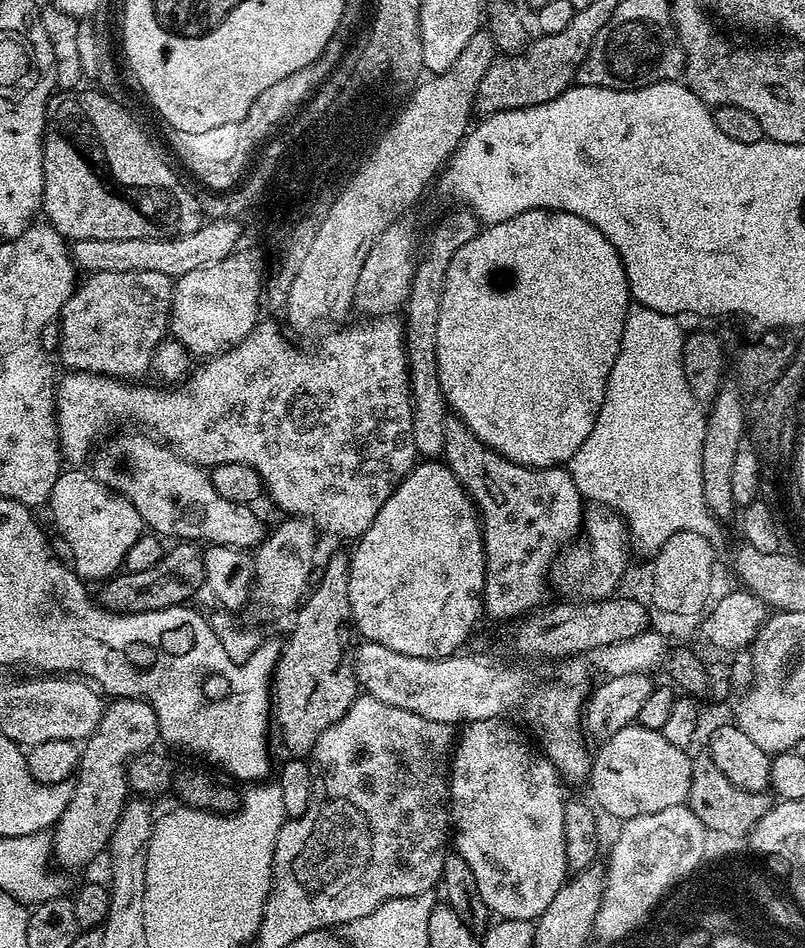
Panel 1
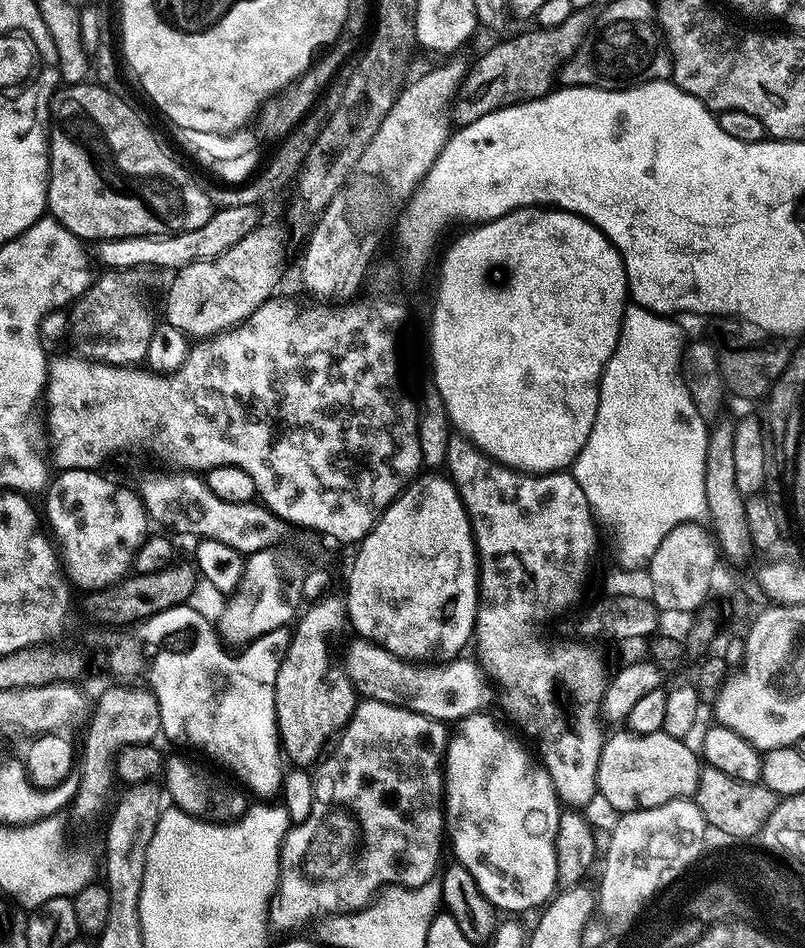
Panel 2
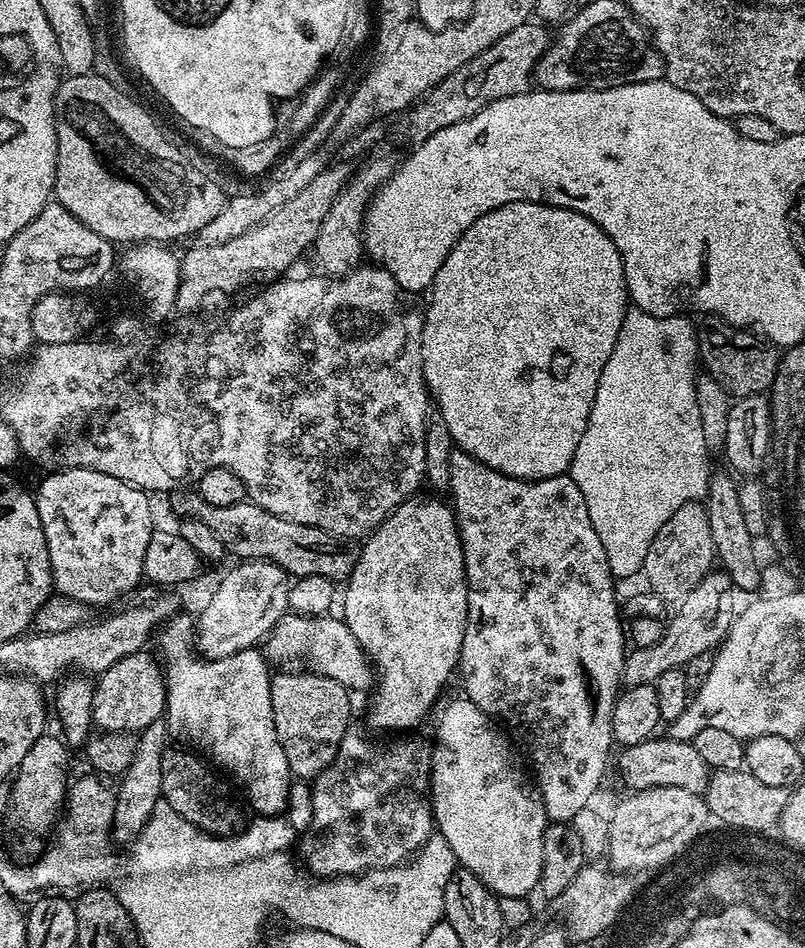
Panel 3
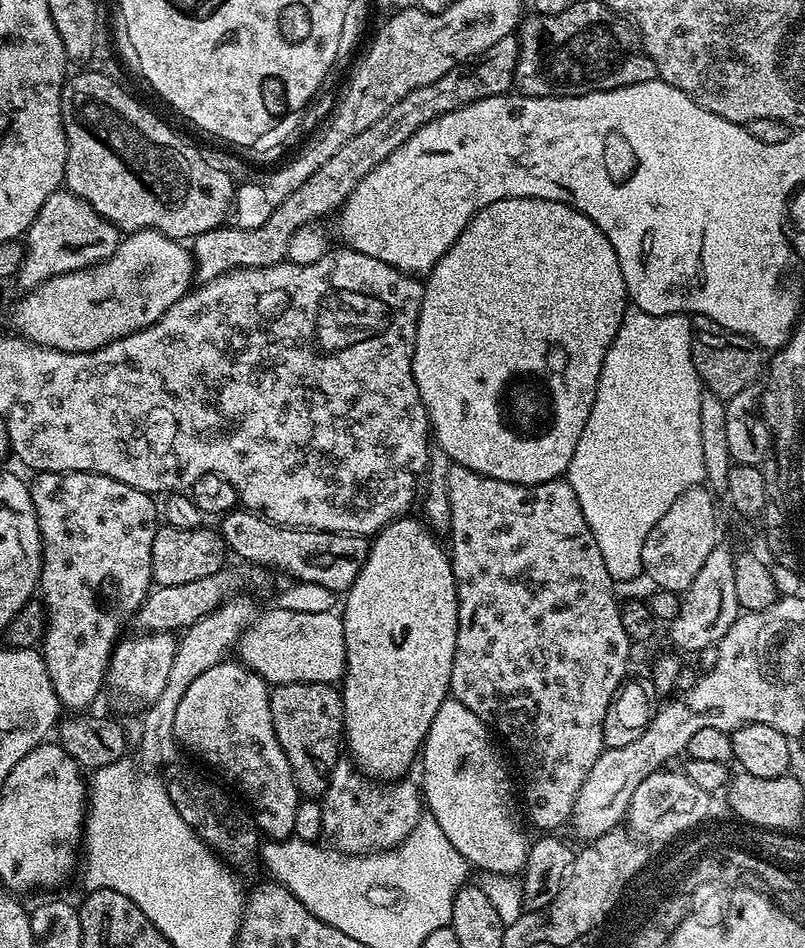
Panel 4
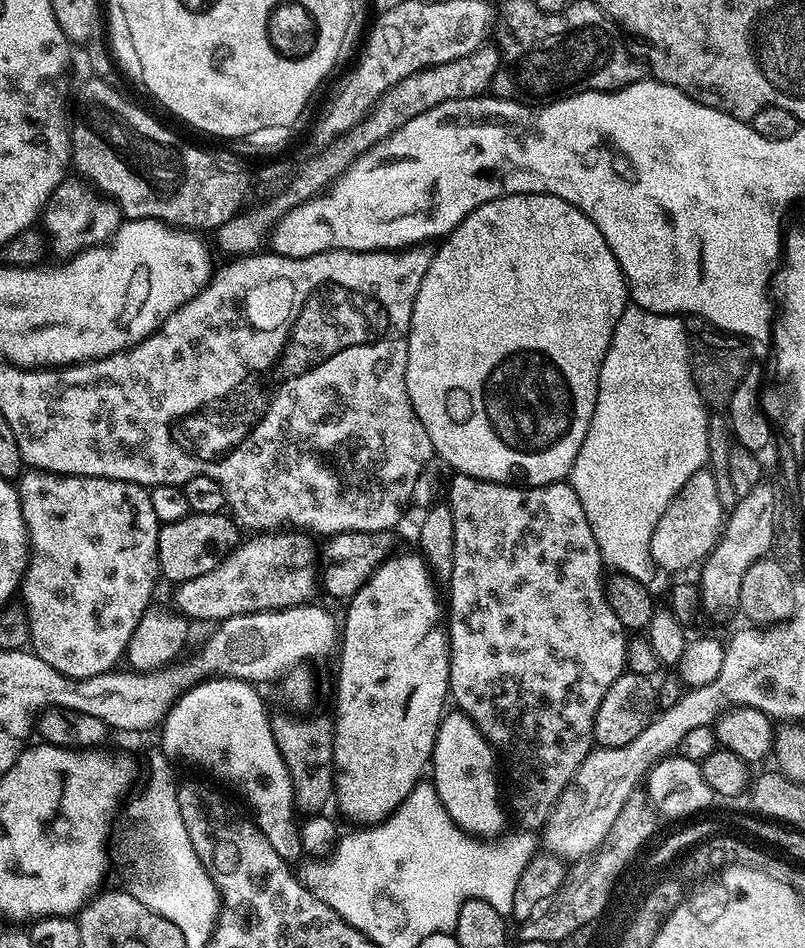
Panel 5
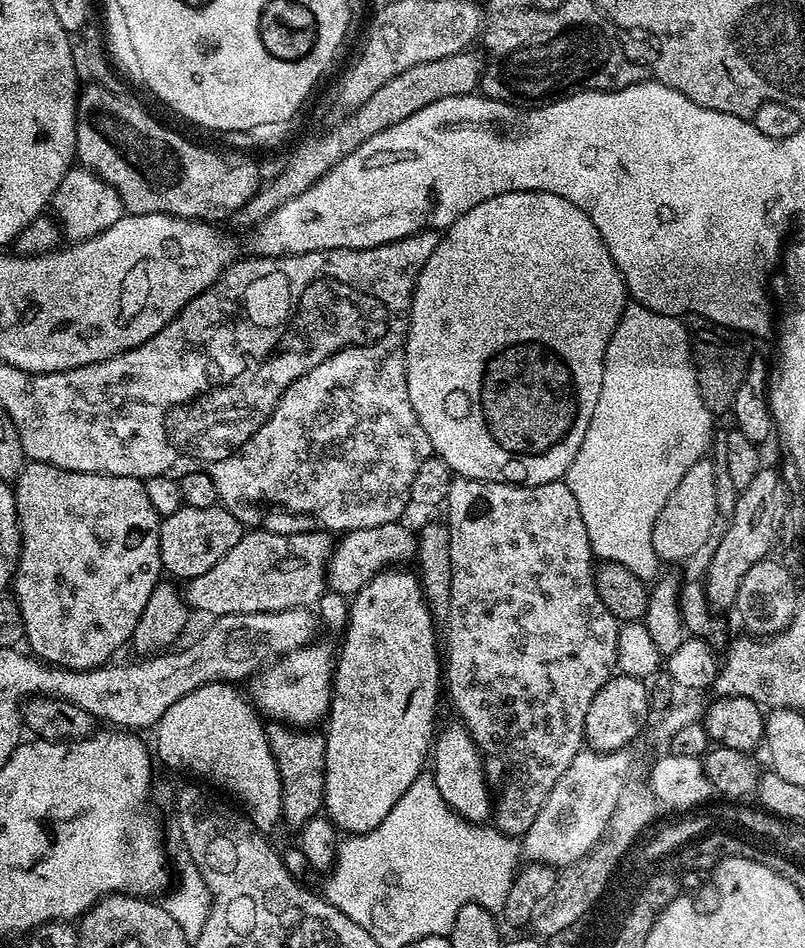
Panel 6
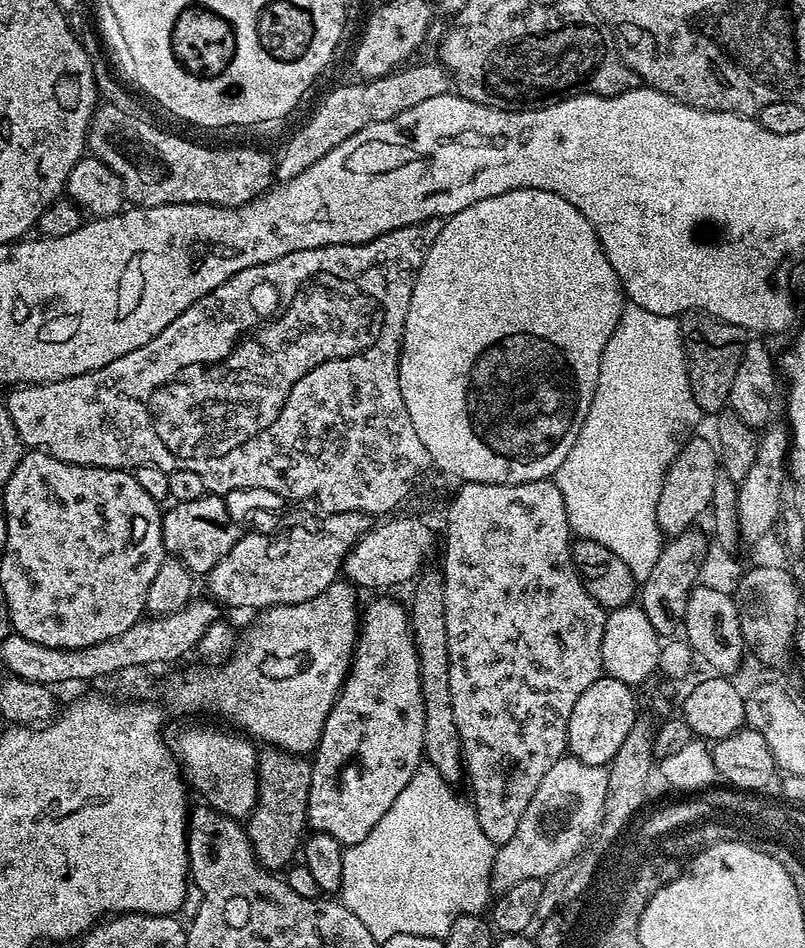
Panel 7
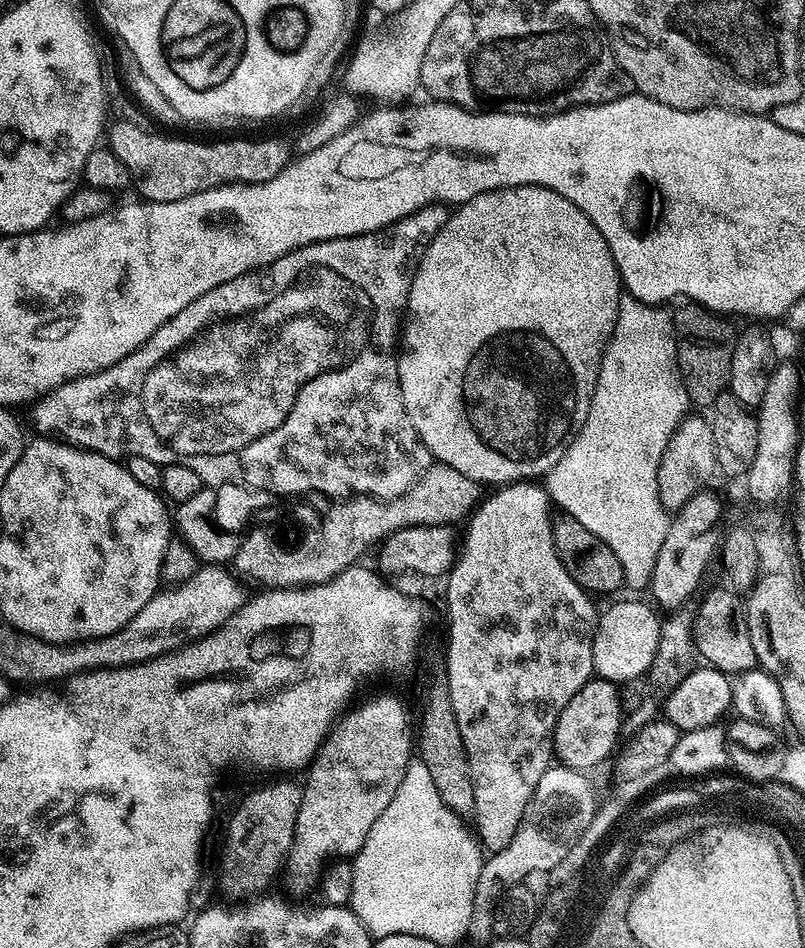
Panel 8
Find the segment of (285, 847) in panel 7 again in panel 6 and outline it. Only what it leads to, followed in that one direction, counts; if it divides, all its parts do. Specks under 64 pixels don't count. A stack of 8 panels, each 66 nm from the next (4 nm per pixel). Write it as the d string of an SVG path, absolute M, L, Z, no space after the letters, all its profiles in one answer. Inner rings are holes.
M275 722L267 725L270 750L280 771L282 782L282 820L292 830L298 830L324 807L324 771L326 770L326 742L320 730L297 730Z

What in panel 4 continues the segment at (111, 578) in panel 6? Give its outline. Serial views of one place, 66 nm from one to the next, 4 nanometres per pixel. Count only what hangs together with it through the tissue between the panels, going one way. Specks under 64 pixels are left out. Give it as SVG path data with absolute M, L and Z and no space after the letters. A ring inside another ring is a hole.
M42 472L35 477L36 481L31 481L30 491L34 510L38 518L38 530L42 538L44 547L44 561L40 571L40 583L38 585L38 596L44 605L44 611L48 614L48 624L44 628L44 639L42 641L42 655L44 665L52 679L54 690L58 694L61 705L65 709L73 708L73 713L80 714L96 700L96 695L106 684L108 674L108 659L112 657L118 641L121 639L120 631L124 628L124 623L131 621L136 615L136 611L142 606L142 602L147 598L152 583L152 551L154 550L154 534L158 527L158 504L156 504L149 493L138 490L134 486L126 486L126 482L118 482L109 476L94 474L93 472Z

